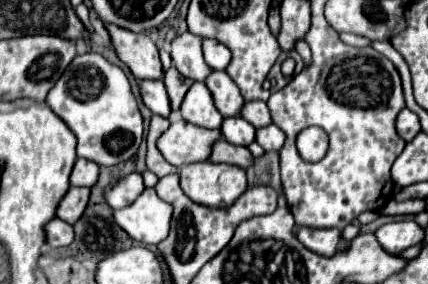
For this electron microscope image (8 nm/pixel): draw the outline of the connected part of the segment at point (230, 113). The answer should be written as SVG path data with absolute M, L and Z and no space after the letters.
M214 71L212 77L208 77L206 85L212 91L216 109L220 109L224 117L240 117L240 111L244 107L244 97L240 97L236 83L228 77L226 71Z

